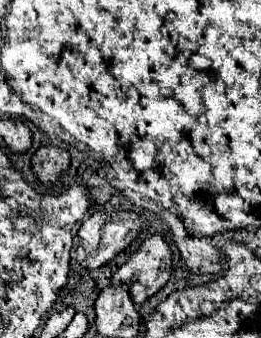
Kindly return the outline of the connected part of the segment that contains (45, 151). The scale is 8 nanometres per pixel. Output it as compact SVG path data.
M40 146L32 156L32 170L36 172L38 180L46 186L58 186L60 172L70 166L70 154L68 150L60 146Z

